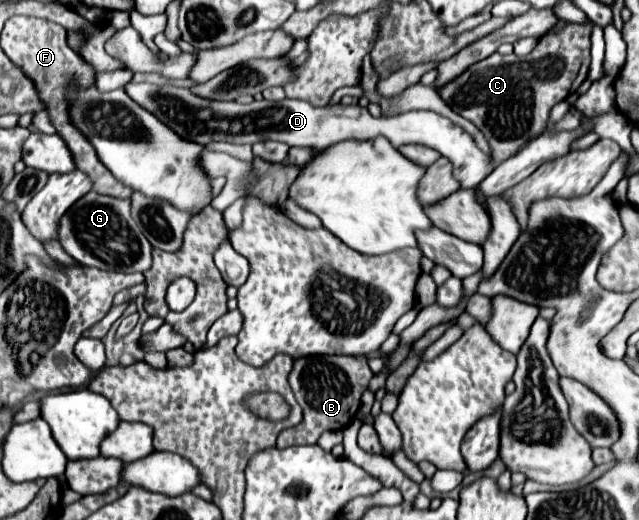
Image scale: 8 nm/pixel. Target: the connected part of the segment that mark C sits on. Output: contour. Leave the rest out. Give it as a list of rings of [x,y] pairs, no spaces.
[[[566,24],[558,34],[544,34],[528,56],[502,56],[494,52],[486,60],[472,64],[438,92],[456,114],[470,120],[484,134],[494,164],[500,164],[548,126],[550,108],[576,92],[588,76],[588,66],[590,26]]]

